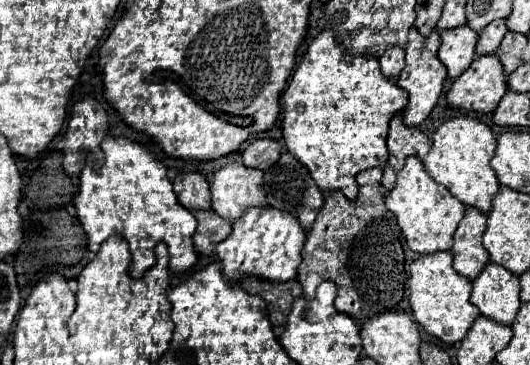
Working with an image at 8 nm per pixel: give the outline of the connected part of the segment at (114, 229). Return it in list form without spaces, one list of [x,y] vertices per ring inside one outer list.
[[[105,135],[101,149],[103,161],[97,169],[97,157],[89,153],[83,173],[79,175],[79,191],[75,195],[77,217],[87,233],[89,249],[99,251],[99,245],[113,233],[123,235],[133,257],[133,265],[129,269],[131,277],[141,277],[155,263],[153,247],[163,241],[169,247],[171,271],[189,271],[197,263],[197,253],[193,249],[197,219],[173,193],[165,165],[143,143],[129,137]]]

